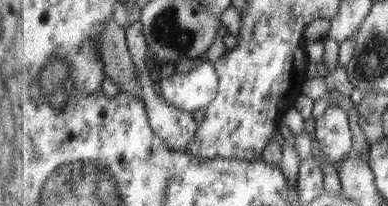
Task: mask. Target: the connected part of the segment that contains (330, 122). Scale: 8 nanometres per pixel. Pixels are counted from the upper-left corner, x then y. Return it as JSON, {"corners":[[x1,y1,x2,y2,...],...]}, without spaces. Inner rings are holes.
{"corners":[[330,105,322,116,315,120,315,137,319,142,326,162,337,170,338,164,352,152,350,119,344,109]]}

